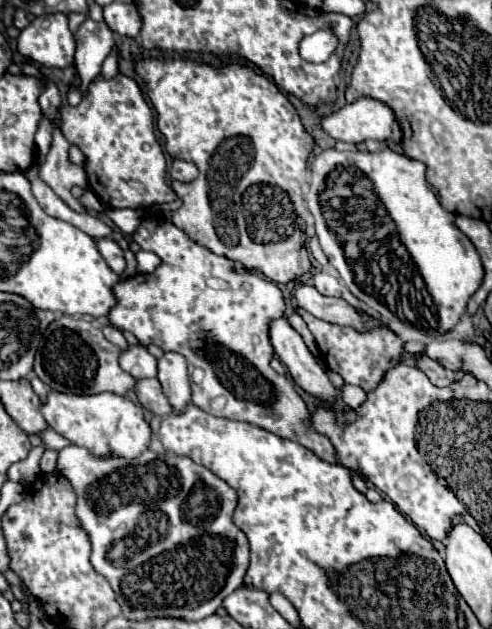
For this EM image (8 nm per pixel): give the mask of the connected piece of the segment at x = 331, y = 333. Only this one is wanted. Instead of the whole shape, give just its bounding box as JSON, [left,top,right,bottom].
[296,308,462,392]

